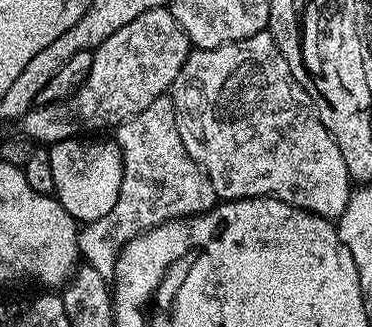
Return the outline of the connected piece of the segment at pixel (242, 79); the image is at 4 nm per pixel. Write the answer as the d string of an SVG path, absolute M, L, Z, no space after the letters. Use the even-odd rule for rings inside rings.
M268 31L256 33L247 39L239 39L235 43L227 43L223 47L215 47L214 49L194 48L190 52L187 63L183 63L183 71L179 71L171 90L173 105L177 108L178 114L182 118L193 116L193 129L201 136L186 136L185 146L189 156L194 157L198 165L205 170L207 179L211 179L211 187L215 187L217 196L221 201L238 201L239 199L251 199L252 197L274 197L283 203L291 203L303 211L311 211L320 217L337 219L340 218L341 213L347 207L351 192L351 178L347 171L347 163L343 163L343 155L339 155L339 147L335 143L335 139L331 139L327 127L323 127L323 123L317 114L317 108L307 95L307 91L303 87L299 87L297 73L295 69L289 66L289 61L285 57L288 56L277 46L277 38Z

